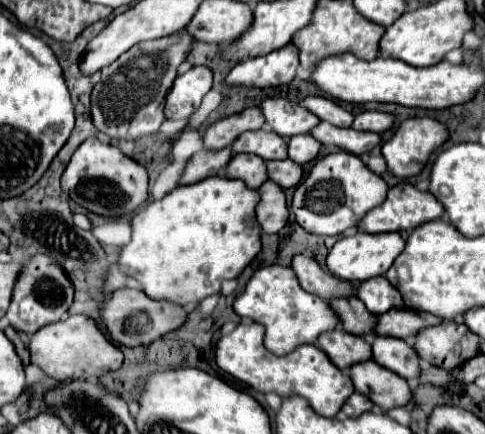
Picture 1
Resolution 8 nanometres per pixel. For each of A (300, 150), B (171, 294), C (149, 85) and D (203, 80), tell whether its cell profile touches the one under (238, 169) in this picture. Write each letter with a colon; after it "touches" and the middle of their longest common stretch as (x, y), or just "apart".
A: apart
B: touches (241, 180)
C: apart
D: apart

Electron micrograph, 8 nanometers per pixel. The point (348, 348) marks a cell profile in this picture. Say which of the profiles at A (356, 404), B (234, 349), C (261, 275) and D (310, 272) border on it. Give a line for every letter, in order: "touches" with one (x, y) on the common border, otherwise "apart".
A: apart
B: touches (329, 359)
C: touches (324, 332)
D: apart

